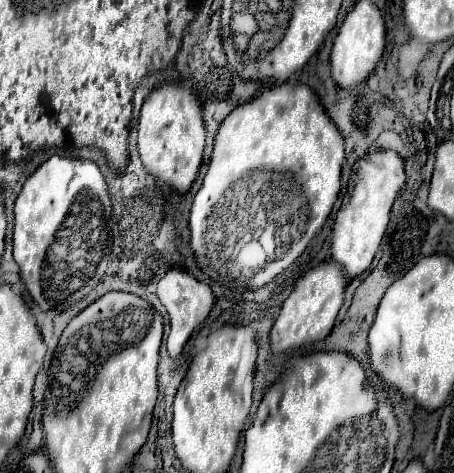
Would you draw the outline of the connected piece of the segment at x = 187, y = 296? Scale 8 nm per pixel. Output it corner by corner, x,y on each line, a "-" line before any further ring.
169,270
157,284
157,296
163,302
169,318
171,318
171,332
167,338
167,350
169,356
175,358
181,354
185,342
191,338
193,330
209,316
213,304
215,304
215,296
211,292
211,288
207,284
201,284
199,280
195,280
193,276
189,276
183,270

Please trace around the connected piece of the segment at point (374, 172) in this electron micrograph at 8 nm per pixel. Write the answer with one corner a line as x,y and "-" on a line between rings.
391,150
369,152
365,158
355,162
355,182
347,192
333,224
333,242
331,242
331,258
341,264
345,276
353,280
361,272
365,272
379,248
379,242
389,224
389,212
397,192
405,182
403,160

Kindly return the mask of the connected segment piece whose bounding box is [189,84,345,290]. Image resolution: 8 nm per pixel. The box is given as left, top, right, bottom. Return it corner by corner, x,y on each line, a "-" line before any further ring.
279,84
265,90
259,98
237,106
219,126
209,170
191,206
189,246
201,270
205,260
209,260
209,252
205,252
205,224
209,224
209,212
221,204
221,196
225,196
233,184
241,184
245,176
257,176
257,172
289,172
289,176
297,176
297,180
301,180
301,196
305,196
305,204
309,204
309,220
305,220
305,232
301,232
301,236
285,248
285,256
269,260
257,276
249,276
249,280
245,280
245,288
263,288
285,268
289,268
303,254
311,238
323,228
333,204
339,198
341,164
345,160
343,144
341,132
329,120
313,90
305,84

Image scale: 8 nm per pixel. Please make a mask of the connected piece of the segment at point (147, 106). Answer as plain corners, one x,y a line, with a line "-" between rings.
163,84
147,96
137,124
137,148
143,166
151,176
161,178
179,194
189,192
197,178
205,148
203,114
189,84

